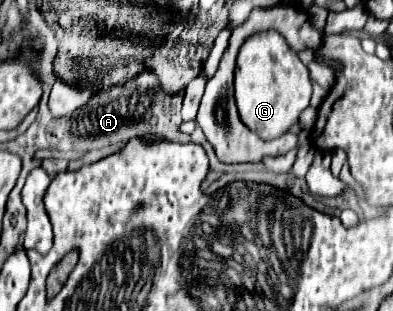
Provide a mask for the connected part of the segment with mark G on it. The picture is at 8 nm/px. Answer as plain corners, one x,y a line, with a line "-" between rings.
259,32
243,42
235,62
235,100
241,122
263,140
275,140
285,134
309,106
309,70
279,32

